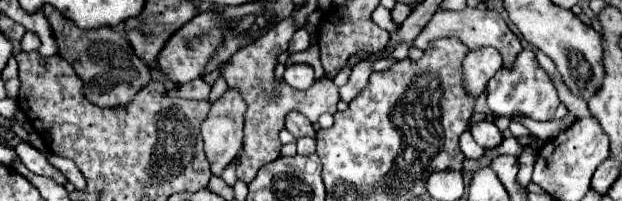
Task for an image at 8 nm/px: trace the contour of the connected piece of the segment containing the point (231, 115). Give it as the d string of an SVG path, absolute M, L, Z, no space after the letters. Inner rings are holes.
M228 90L210 108L208 118L202 122L204 152L214 176L234 160L242 148L242 124L246 104L236 90Z

